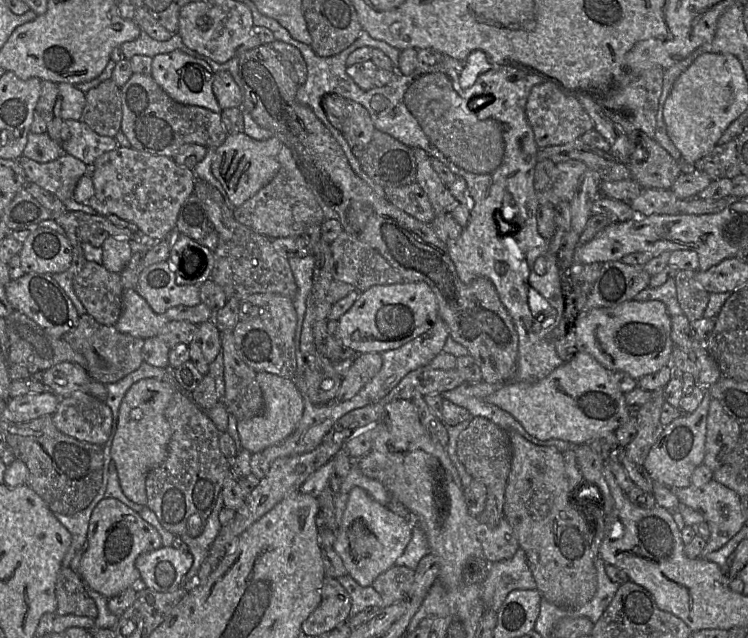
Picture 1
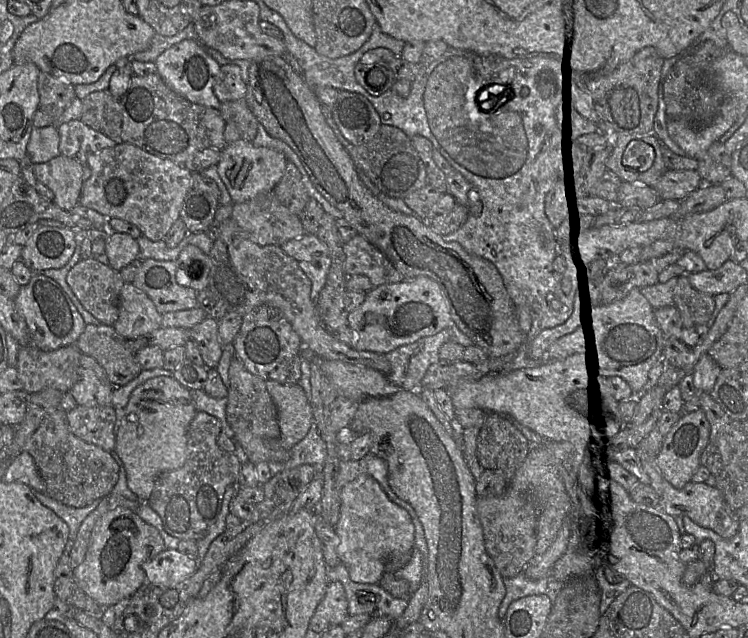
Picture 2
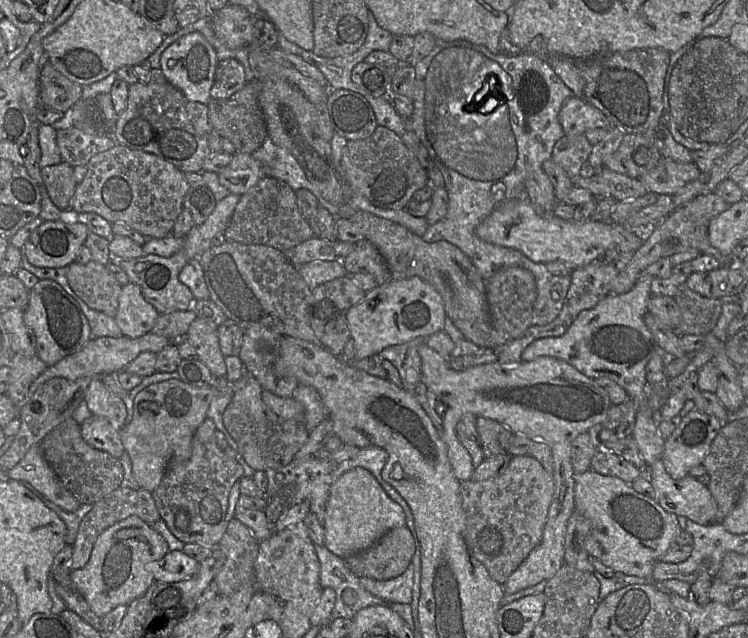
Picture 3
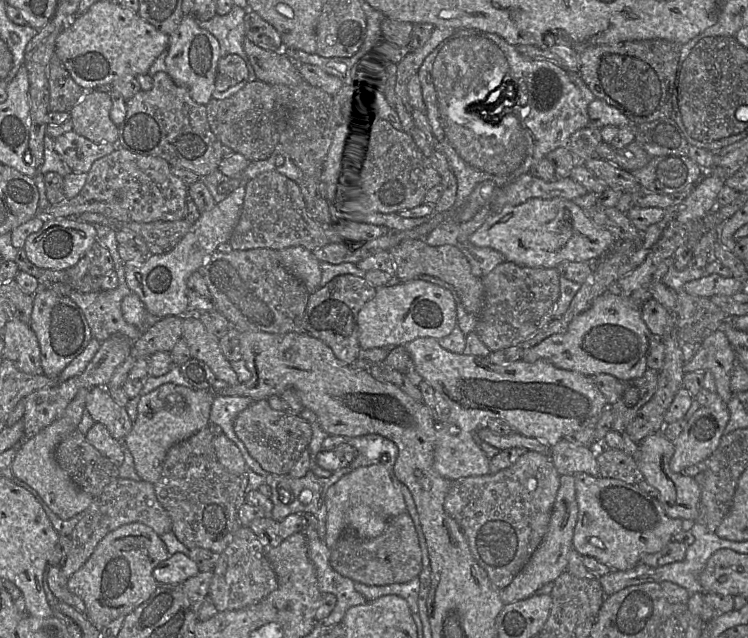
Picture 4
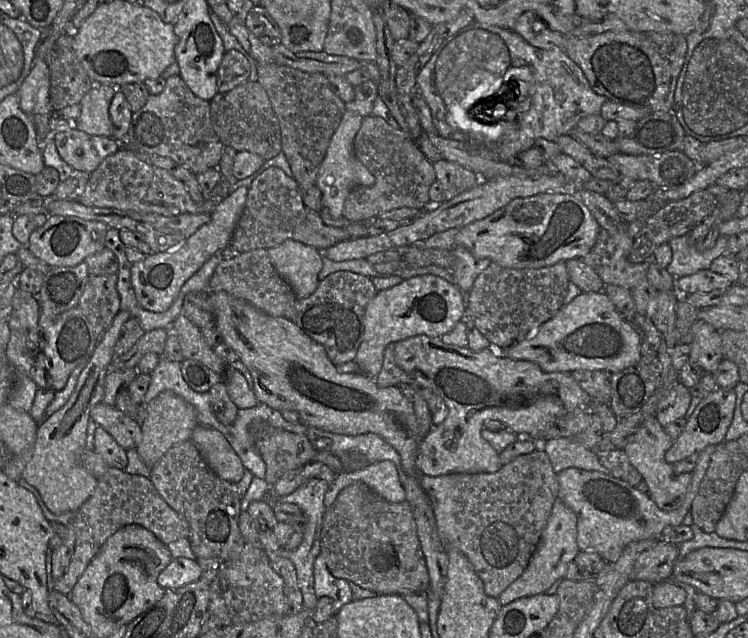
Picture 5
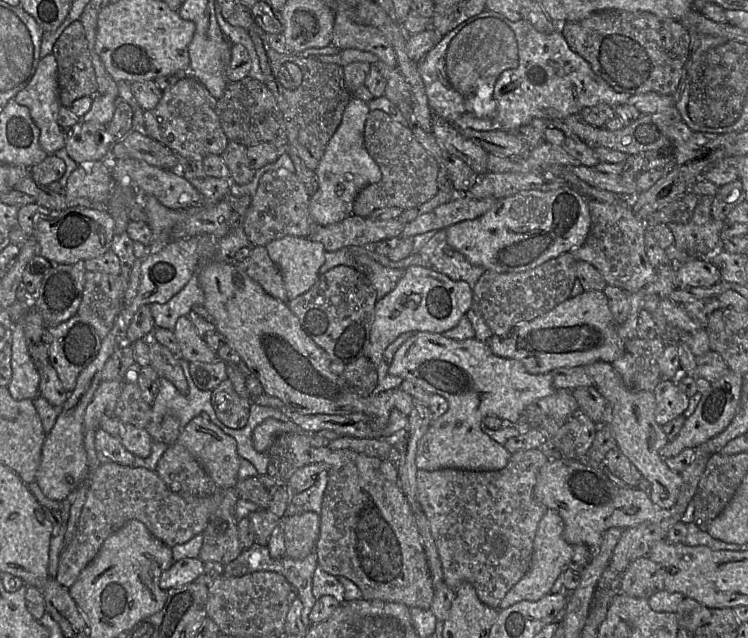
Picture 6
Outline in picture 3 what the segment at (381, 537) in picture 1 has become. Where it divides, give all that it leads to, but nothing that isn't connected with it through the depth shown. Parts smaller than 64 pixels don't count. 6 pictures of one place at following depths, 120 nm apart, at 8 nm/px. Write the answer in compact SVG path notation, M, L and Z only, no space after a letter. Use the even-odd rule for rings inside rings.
M354 468L341 475L331 485L326 503L324 546L336 556L345 560L373 546L389 530L402 526L406 526L403 508L389 497L374 475L365 468Z

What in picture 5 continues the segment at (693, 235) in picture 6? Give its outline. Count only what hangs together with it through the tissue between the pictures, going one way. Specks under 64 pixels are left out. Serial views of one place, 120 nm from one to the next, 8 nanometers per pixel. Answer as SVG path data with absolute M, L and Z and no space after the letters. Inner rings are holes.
M689 233L675 237L668 242L672 249L672 260L666 270L674 278L679 278L709 269L715 258L727 253L727 240L727 237L719 236L712 248L700 252L689 243Z

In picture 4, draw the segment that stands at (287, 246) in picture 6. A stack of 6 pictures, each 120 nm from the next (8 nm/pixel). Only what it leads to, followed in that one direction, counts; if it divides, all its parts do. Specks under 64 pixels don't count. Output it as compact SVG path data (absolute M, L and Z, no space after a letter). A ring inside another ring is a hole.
M293 246L277 251L277 256L282 266L304 284L308 293L320 287L321 265L312 251Z

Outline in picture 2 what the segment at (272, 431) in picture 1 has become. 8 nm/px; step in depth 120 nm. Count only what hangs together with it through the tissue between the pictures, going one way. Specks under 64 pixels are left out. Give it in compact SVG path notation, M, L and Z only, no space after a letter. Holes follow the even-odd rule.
M265 380L265 388L277 411L281 447L290 450L308 433L312 410L305 392L298 384Z

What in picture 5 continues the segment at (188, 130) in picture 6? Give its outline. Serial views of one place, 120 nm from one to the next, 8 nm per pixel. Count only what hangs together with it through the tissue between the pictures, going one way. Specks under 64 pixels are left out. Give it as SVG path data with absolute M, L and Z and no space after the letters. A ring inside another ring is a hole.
M179 75L167 78L163 91L150 94L146 104L132 113L126 138L120 143L136 151L169 157L195 175L218 168L224 147L211 125L209 101L197 97Z

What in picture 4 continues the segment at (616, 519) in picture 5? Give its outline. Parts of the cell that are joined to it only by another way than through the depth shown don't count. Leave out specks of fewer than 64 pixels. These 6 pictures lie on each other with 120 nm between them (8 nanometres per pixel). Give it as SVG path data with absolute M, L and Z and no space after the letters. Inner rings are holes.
M574 474L578 518L573 534L573 548L591 556L612 571L626 571L639 564L645 554L664 548L673 535L682 530L682 519L666 515L659 501L637 485L619 479Z

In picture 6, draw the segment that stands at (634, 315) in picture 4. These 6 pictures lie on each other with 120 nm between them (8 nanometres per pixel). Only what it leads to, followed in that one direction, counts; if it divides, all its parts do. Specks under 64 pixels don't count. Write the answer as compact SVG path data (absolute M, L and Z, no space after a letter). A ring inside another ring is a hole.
M584 291L533 320L519 323L505 336L493 335L487 344L496 356L520 361L530 374L545 374L561 367L586 366L598 361L613 363L622 354L625 342L604 292Z

